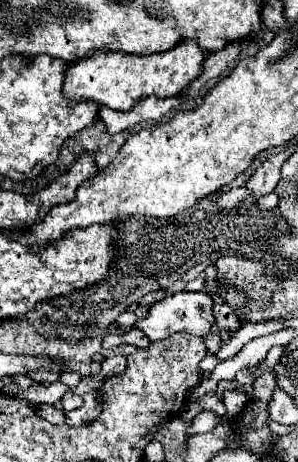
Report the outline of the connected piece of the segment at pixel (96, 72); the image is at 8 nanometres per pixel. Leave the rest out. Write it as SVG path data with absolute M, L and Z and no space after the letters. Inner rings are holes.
M193 39L179 41L173 49L153 55L129 55L125 51L95 53L89 59L73 63L63 81L63 93L69 101L93 101L115 111L129 111L149 95L175 97L203 71L205 53Z

